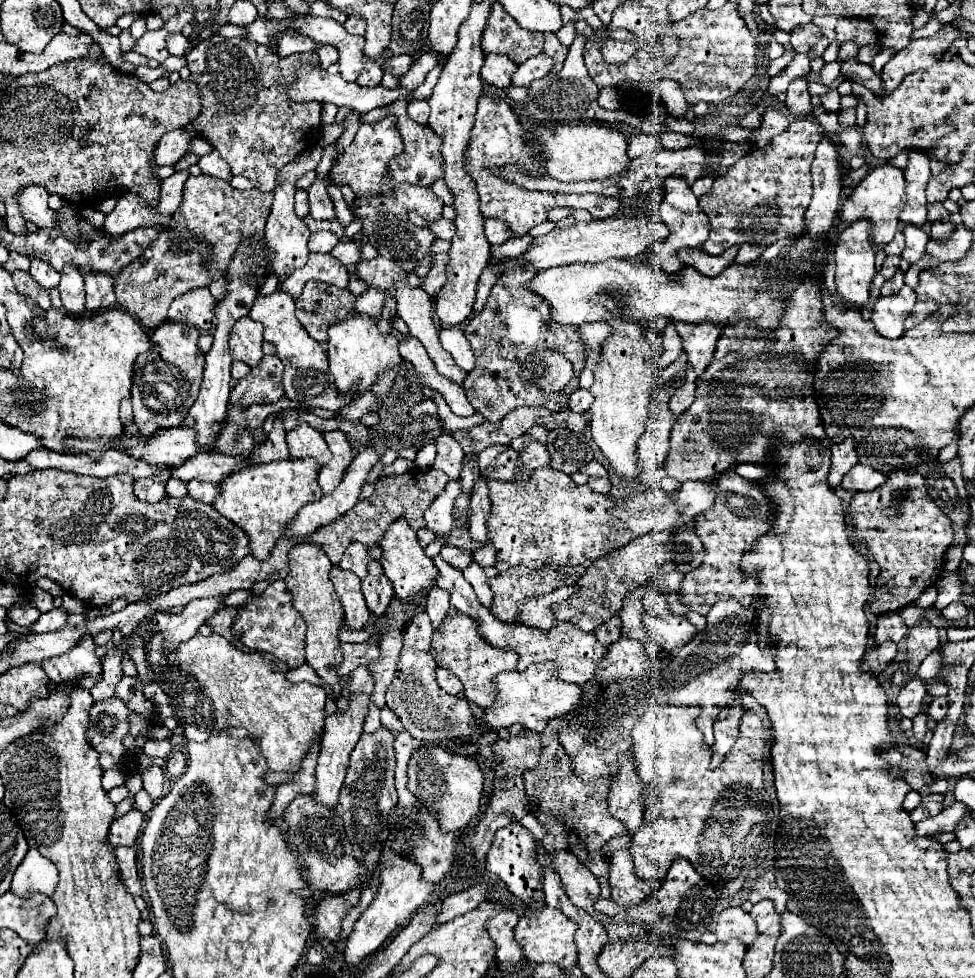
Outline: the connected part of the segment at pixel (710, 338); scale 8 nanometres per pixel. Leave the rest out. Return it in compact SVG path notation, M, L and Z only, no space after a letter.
M676 323L676 331L682 337L684 351L688 353L688 363L692 365L696 377L702 375L712 359L722 329L714 323Z

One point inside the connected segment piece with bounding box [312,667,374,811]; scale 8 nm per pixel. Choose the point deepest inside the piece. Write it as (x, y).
(342, 730)

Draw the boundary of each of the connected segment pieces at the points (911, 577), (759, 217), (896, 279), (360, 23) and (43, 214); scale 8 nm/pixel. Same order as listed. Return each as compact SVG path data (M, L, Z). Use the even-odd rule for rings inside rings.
M906 471L888 473L886 483L874 491L854 493L850 515L858 547L868 549L870 559L880 567L872 585L870 609L874 615L904 609L926 587L936 585L944 571L944 555L952 545L952 525L928 495L922 475Z
M810 117L794 119L784 133L772 139L766 149L752 149L744 157L740 157L722 177L714 179L710 193L700 197L700 207L708 213L710 219L710 235L706 243L702 243L702 251L708 255L722 255L722 251L750 243L750 245L774 245L782 239L802 235L806 229L806 207L812 199L812 183L810 183L810 165L814 161L814 151L822 141L822 127L818 121Z
M898 271L892 279L888 279L888 281L882 285L882 295L894 295L894 293L898 293L902 287L904 287L904 273Z
M350 15L350 17L346 19L346 23L344 23L344 29L346 29L350 35L364 35L364 33L366 33L366 23L364 23L364 19Z
M26 187L18 195L24 217L40 229L58 229L58 215L46 205L44 187Z

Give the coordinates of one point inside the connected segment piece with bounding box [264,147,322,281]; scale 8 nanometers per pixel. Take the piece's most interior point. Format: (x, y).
(286, 234)

